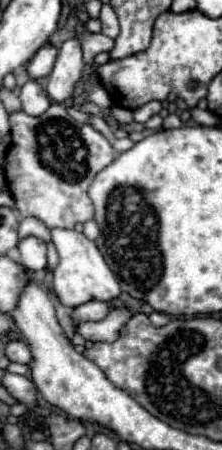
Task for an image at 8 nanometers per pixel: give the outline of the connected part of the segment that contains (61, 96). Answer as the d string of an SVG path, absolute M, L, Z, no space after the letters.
M71 38L63 42L47 84L47 94L51 96L53 102L65 102L73 96L75 84L79 82L83 68L85 68L85 60L83 60L81 40Z

